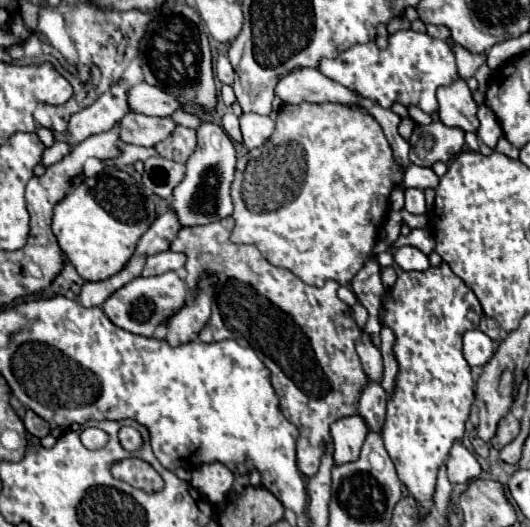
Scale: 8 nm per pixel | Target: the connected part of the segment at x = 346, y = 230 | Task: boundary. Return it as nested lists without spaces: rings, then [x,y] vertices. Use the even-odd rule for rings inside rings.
[[[286,104],[280,108],[278,118],[276,118],[276,130],[274,134],[264,142],[262,148],[258,148],[258,156],[248,158],[246,154],[246,166],[242,168],[242,172],[238,172],[238,164],[236,164],[236,178],[232,182],[232,200],[234,200],[234,214],[232,218],[236,220],[236,226],[232,230],[230,240],[234,244],[252,244],[256,246],[262,256],[280,268],[286,268],[290,272],[294,272],[302,282],[310,284],[310,286],[322,286],[326,280],[334,280],[342,286],[350,284],[350,280],[356,276],[356,272],[372,258],[372,248],[378,242],[378,228],[382,218],[378,220],[374,216],[374,204],[376,200],[382,196],[380,188],[386,186],[386,180],[380,178],[380,166],[378,164],[396,164],[392,148],[380,128],[380,124],[376,124],[376,120],[372,120],[372,116],[360,112],[360,110],[352,110],[352,108],[344,108],[342,104]]]

